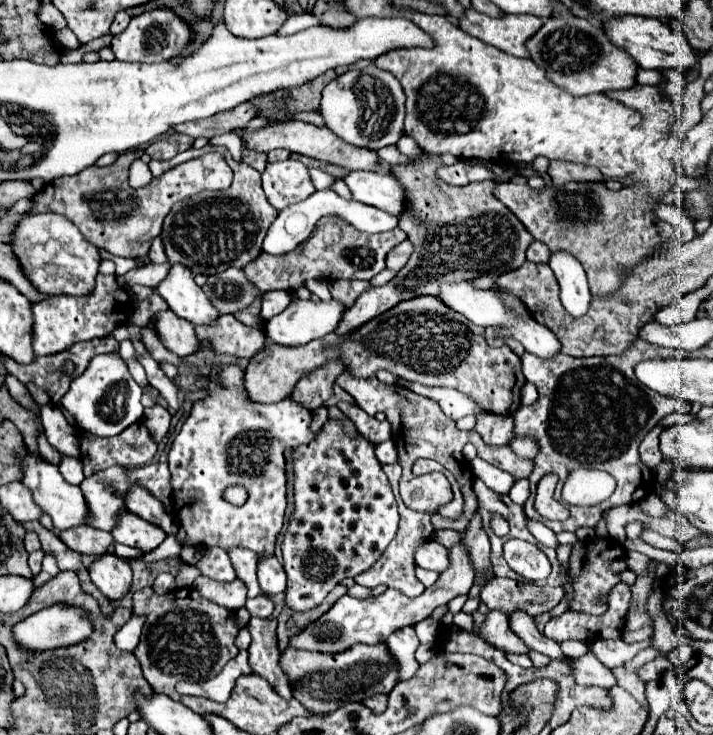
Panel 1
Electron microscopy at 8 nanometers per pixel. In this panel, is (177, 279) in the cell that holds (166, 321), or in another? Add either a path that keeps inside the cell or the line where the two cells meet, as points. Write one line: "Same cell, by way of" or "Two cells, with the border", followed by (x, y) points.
Two cells, with the border (169, 308), (176, 315), (178, 315), (178, 317), (186, 319), (186, 321), (189, 321), (192, 325), (195, 326)

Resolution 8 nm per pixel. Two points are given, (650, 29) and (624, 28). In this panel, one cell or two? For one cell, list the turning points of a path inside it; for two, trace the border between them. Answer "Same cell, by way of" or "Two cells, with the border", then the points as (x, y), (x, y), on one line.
Same cell, by way of (637, 28)

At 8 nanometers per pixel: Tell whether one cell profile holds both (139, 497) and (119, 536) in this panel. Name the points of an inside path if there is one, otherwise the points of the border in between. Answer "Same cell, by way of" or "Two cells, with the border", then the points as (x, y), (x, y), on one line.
Two cells, with the border (127, 510), (131, 514), (137, 515), (140, 519), (153, 523), (167, 535)

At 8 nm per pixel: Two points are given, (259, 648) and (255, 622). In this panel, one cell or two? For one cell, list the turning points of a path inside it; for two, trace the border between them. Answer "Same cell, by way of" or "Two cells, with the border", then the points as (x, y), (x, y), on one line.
Same cell, by way of (256, 635)

